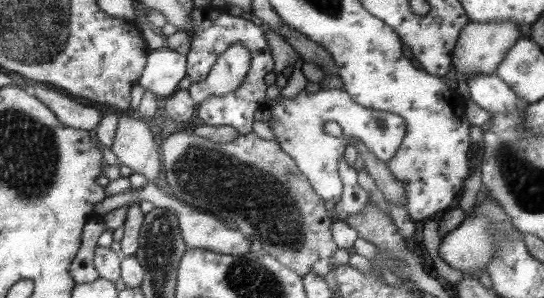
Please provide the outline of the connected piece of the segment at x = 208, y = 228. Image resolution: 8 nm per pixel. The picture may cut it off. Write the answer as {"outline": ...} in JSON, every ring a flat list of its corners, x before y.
{"outline":[[149,182,143,190,139,190,137,194,135,192,127,192,127,194,117,194,117,196,109,196,105,202,101,202,99,206,97,206,97,216,99,218,103,218,105,214,109,214,111,210,117,210,117,208,121,208,121,206,125,206,127,202,141,202,141,200,149,200,149,202,153,202,153,206,163,206,163,208,171,208,171,210,175,210,177,214,179,214,179,218,181,218,181,230,183,230,183,236,185,236,185,240,189,242,189,246,193,246,193,248,205,248,205,250,211,250,211,252,215,252,215,254,233,254,233,256,243,256,243,254,247,254,249,250,251,250,251,242,245,238,245,234,239,230,239,228,229,228,225,222,221,222,221,220,217,220,215,216,211,216,211,214,205,214,205,212,201,212,201,210,197,210,195,206,189,206,187,202,183,202,183,200,179,200,179,198,175,198,169,190,161,190,161,188,157,188,157,182]]}

